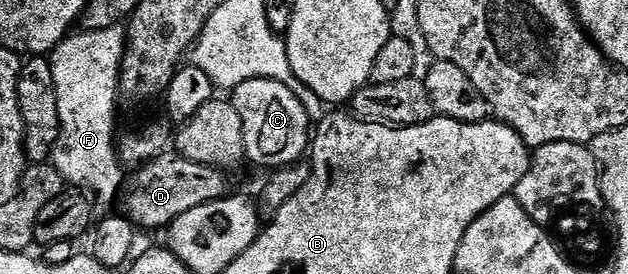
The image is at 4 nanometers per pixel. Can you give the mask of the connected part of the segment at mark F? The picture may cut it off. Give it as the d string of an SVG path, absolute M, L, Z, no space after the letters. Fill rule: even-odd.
M123 26L97 31L80 29L69 34L50 52L60 118L60 136L50 161L58 173L62 173L65 184L84 192L97 208L114 202L116 194L118 199L126 183L116 131L116 99L120 95L120 66L124 60L125 42Z

